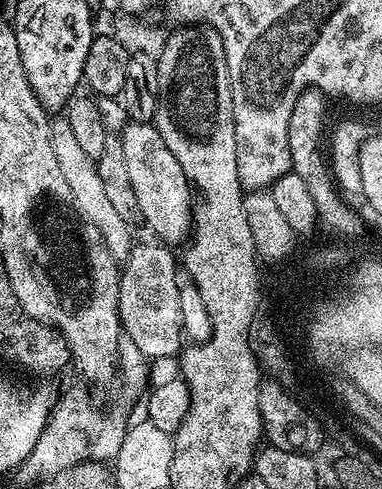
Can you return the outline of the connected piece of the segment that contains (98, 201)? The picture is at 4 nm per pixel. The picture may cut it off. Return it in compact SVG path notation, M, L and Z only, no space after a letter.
M56 116L51 119L50 144L54 147L58 168L62 168L62 177L65 178L66 185L70 188L70 196L74 196L74 208L78 208L81 216L90 220L94 228L98 228L112 258L117 260L127 258L134 245L133 227L126 220L122 220L120 213L112 207L103 188L102 179L98 176L96 159L86 156L85 150L79 146L78 139L74 137L74 128L70 128L67 117Z

